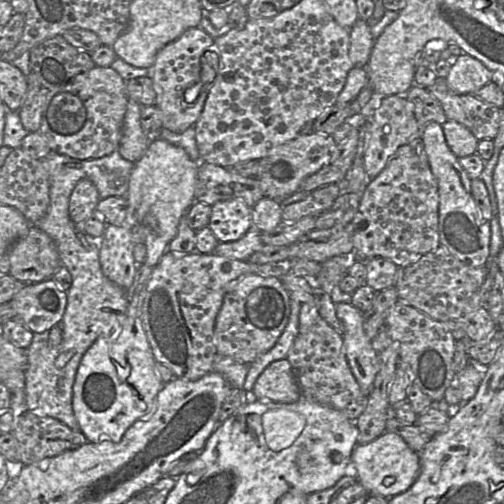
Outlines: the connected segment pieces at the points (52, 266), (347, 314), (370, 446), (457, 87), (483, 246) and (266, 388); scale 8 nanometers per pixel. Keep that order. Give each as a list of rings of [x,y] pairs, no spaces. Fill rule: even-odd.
[[[31,225],[29,233],[17,240],[7,253],[9,274],[24,283],[50,279],[62,265],[56,244],[37,225]]]
[[[337,303],[335,309],[343,326],[346,359],[363,396],[368,398],[373,389],[378,361],[372,341],[363,330],[363,313],[351,303]]]
[[[385,431],[373,441],[357,445],[352,453],[352,470],[370,496],[391,498],[407,491],[420,473],[419,453],[394,432]]]
[[[462,55],[451,66],[445,82],[450,91],[463,95],[474,94],[495,79],[495,73],[482,62],[470,55]]]
[[[428,123],[422,130],[422,139],[431,171],[438,183],[440,245],[468,266],[485,267],[490,253],[491,228],[477,208],[471,190],[472,180],[447,145],[441,124]]]
[[[288,359],[275,361],[259,376],[252,390],[256,400],[294,403],[302,393]]]

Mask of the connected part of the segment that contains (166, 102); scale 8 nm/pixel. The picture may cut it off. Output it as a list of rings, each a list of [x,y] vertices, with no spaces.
[[[199,26],[187,29],[176,40],[165,45],[156,55],[155,61],[150,69],[150,78],[153,81],[156,92],[155,106],[162,113],[163,128],[176,133],[181,133],[191,126],[194,126],[198,120],[210,88],[202,86],[200,81],[200,58],[203,53],[214,46],[214,39]]]

